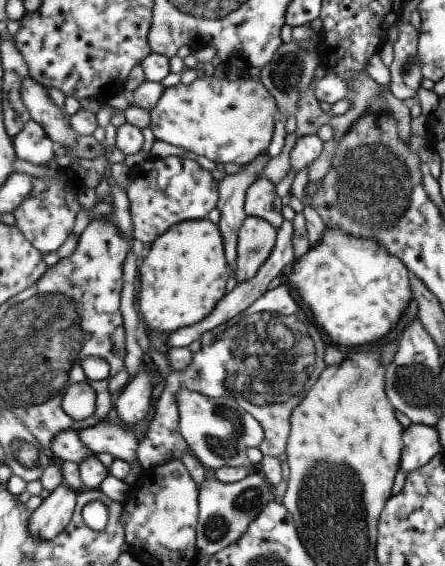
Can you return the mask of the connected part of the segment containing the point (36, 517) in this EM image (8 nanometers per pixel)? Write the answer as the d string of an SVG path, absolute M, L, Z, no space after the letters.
M60 486L51 491L32 513L29 524L30 534L44 542L54 540L73 519L78 495L78 492L66 486Z

